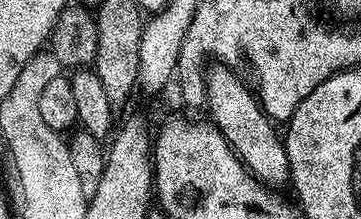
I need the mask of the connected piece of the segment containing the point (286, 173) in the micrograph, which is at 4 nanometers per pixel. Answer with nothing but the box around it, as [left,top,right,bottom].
[206,62,291,185]

